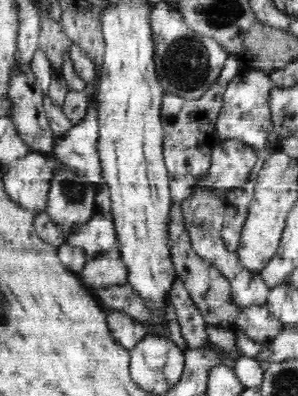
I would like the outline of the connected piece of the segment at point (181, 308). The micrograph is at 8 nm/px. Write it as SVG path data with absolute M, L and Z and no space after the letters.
M179 279L173 285L171 301L175 308L177 323L180 325L181 335L187 349L203 351L203 349L208 347L208 349L214 349L216 353L224 353L223 348L209 340L206 321Z

